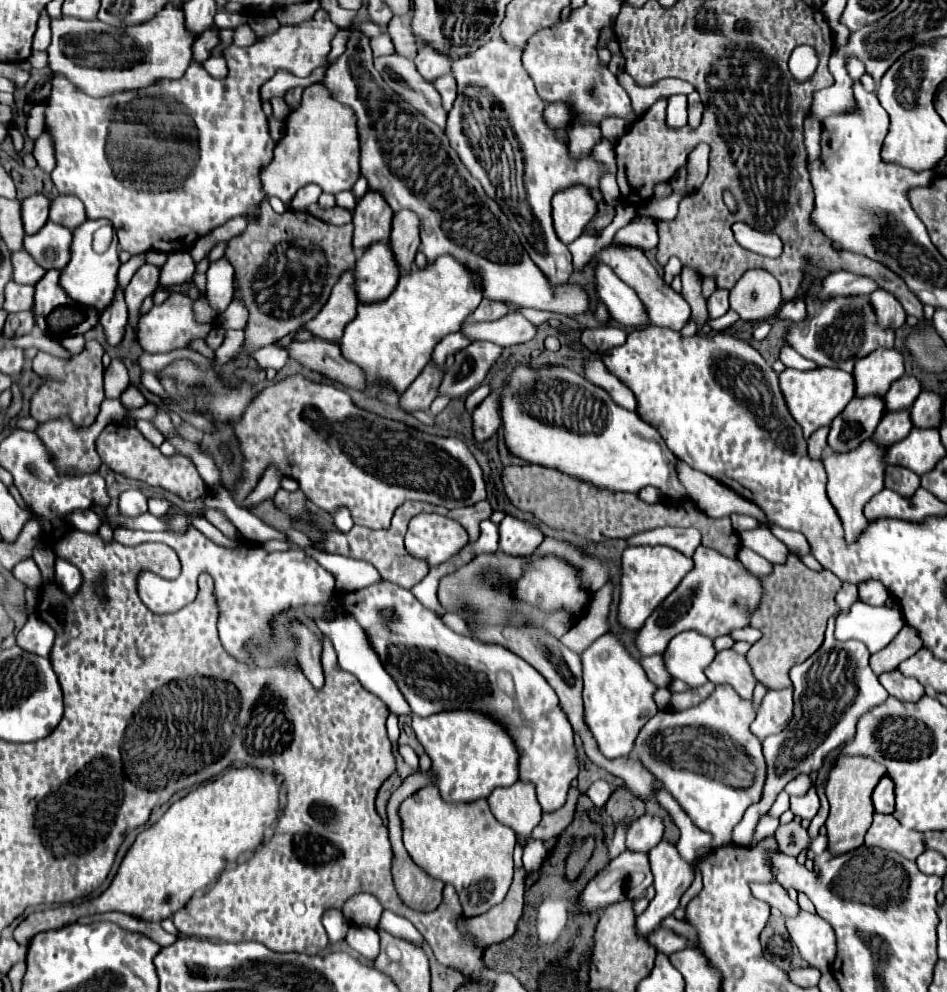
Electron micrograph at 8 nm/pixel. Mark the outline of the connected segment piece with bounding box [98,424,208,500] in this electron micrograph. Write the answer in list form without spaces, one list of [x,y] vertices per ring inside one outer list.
[[[108,424],[100,434],[98,450],[102,454],[102,462],[108,464],[110,470],[114,470],[116,474],[146,482],[150,486],[160,486],[180,496],[182,500],[204,498],[208,492],[204,480],[198,476],[194,464],[188,458],[184,458],[182,454],[174,454],[170,458],[162,456],[162,452],[136,428],[126,428],[122,424]]]

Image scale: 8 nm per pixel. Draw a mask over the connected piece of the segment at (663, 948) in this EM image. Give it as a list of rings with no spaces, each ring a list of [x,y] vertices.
[[[660,928],[660,930],[654,930],[650,936],[648,936],[648,942],[650,946],[656,948],[656,952],[662,952],[666,956],[670,956],[672,952],[676,950],[682,950],[686,948],[686,940],[678,934],[674,934],[672,930],[666,930],[666,928]]]

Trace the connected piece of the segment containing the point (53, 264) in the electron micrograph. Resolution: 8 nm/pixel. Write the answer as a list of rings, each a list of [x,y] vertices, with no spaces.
[[[46,222],[40,232],[24,236],[24,250],[44,270],[62,270],[68,262],[68,242],[72,242],[72,232],[54,222]]]

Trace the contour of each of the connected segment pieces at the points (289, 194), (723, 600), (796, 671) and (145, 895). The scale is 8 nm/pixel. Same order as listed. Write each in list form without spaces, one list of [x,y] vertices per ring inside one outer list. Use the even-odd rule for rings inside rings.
[[[312,84],[304,90],[298,110],[286,118],[286,134],[274,148],[274,160],[260,174],[262,188],[266,198],[276,196],[284,204],[290,204],[296,190],[310,182],[330,194],[350,190],[360,176],[358,156],[356,116],[336,102],[324,84]]]
[[[698,546],[694,556],[694,568],[680,580],[678,588],[660,604],[658,610],[646,620],[644,628],[636,634],[634,646],[640,656],[662,654],[672,636],[684,630],[696,630],[708,638],[730,634],[736,628],[748,626],[750,610],[760,602],[762,588],[754,574],[750,574],[738,560],[730,560],[716,550]]]
[[[836,616],[828,620],[826,638],[816,650],[816,654],[812,654],[806,662],[796,664],[790,670],[790,680],[794,686],[794,718],[790,720],[786,730],[762,740],[762,748],[770,748],[764,750],[766,782],[762,788],[760,802],[752,804],[746,810],[742,822],[734,828],[734,842],[738,842],[740,846],[746,846],[752,840],[758,818],[770,810],[782,788],[798,774],[810,774],[812,770],[816,772],[828,752],[844,746],[854,738],[860,714],[888,698],[888,692],[868,666],[868,648],[856,640],[838,642],[834,638],[834,622]]]
[[[252,768],[230,770],[174,802],[154,826],[142,830],[128,848],[112,884],[98,898],[68,908],[60,906],[32,912],[14,928],[14,940],[20,946],[28,946],[38,932],[62,928],[80,916],[98,912],[124,912],[146,922],[172,918],[174,912],[186,906],[196,890],[216,880],[242,852],[258,846],[264,830],[270,828],[276,818],[278,784],[274,776]]]

